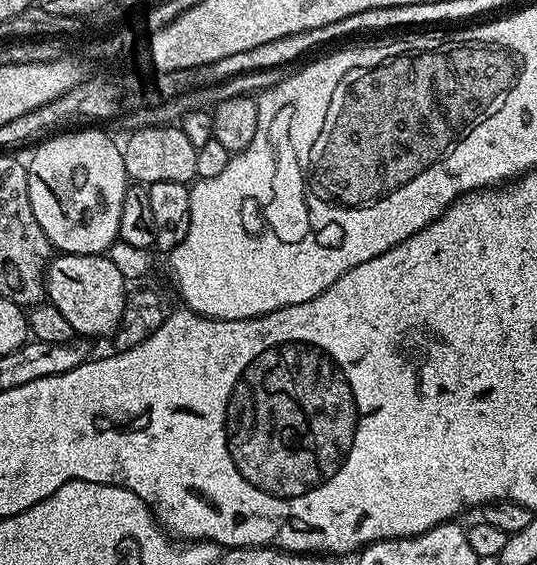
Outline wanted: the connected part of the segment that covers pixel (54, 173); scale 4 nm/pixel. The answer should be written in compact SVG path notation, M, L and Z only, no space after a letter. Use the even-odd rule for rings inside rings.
M79 127L71 131L60 131L55 135L49 136L49 141L44 141L32 153L32 158L27 158L28 167L28 186L30 187L30 207L34 207L34 219L38 219L38 227L46 231L46 237L50 239L53 250L60 253L77 253L78 255L90 255L91 253L107 254L109 249L120 236L120 220L122 219L122 199L126 195L130 178L126 171L124 155L119 144L116 145L103 133L100 127Z

